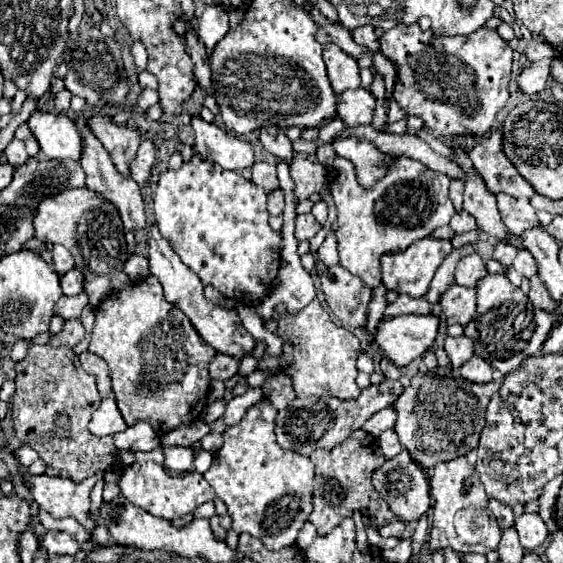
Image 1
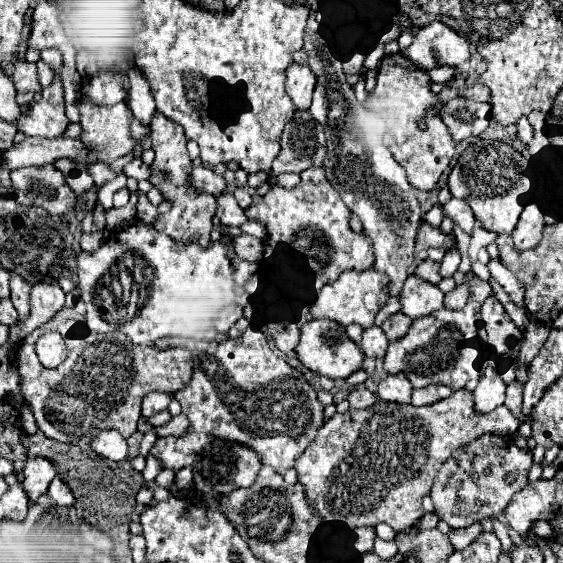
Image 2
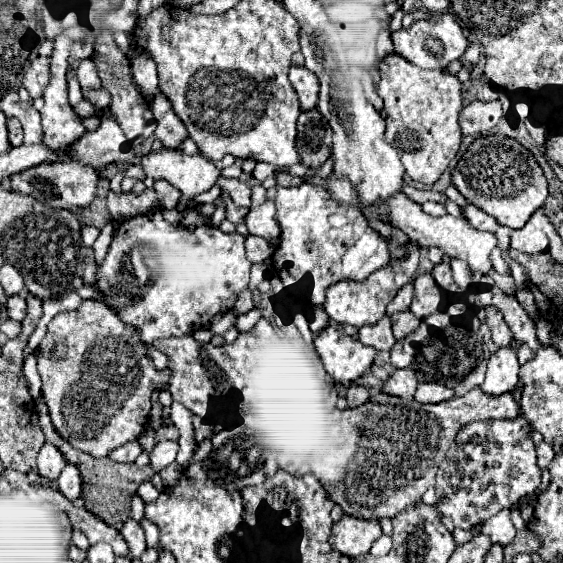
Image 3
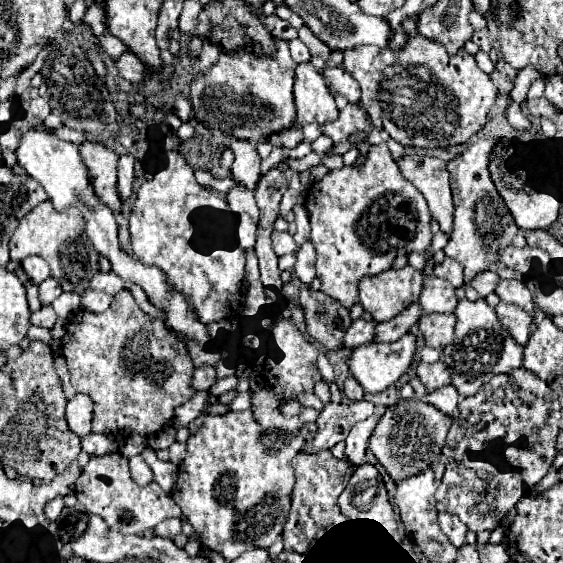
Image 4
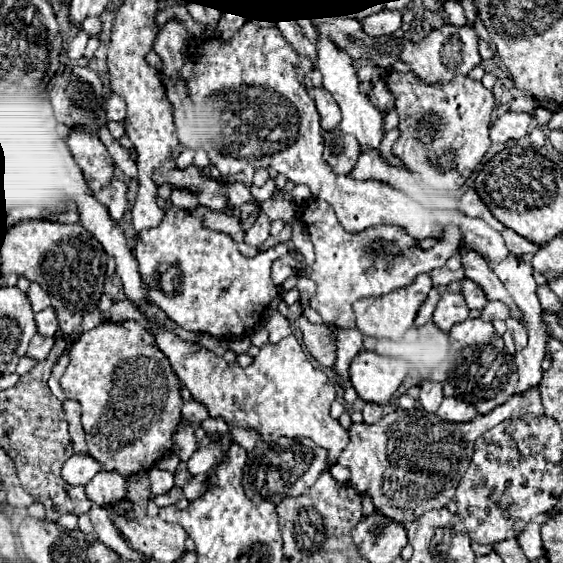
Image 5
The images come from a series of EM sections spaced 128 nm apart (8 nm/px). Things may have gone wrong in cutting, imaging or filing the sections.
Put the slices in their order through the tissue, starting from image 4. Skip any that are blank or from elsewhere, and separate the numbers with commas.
4, 1, 5, 3, 2

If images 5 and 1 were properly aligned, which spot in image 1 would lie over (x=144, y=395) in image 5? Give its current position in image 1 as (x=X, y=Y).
(x=161, y=358)

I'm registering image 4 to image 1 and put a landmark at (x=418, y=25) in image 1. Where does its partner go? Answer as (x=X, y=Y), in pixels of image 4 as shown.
(x=392, y=50)

